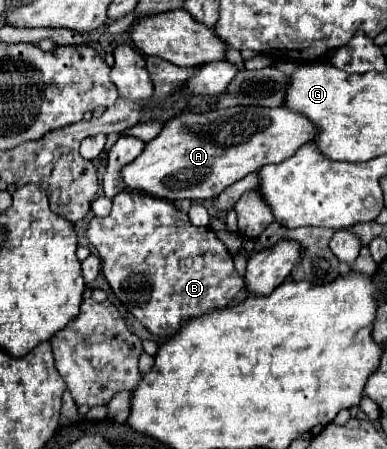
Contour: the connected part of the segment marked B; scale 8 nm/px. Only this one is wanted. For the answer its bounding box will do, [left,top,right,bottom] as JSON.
[86,191,244,339]

